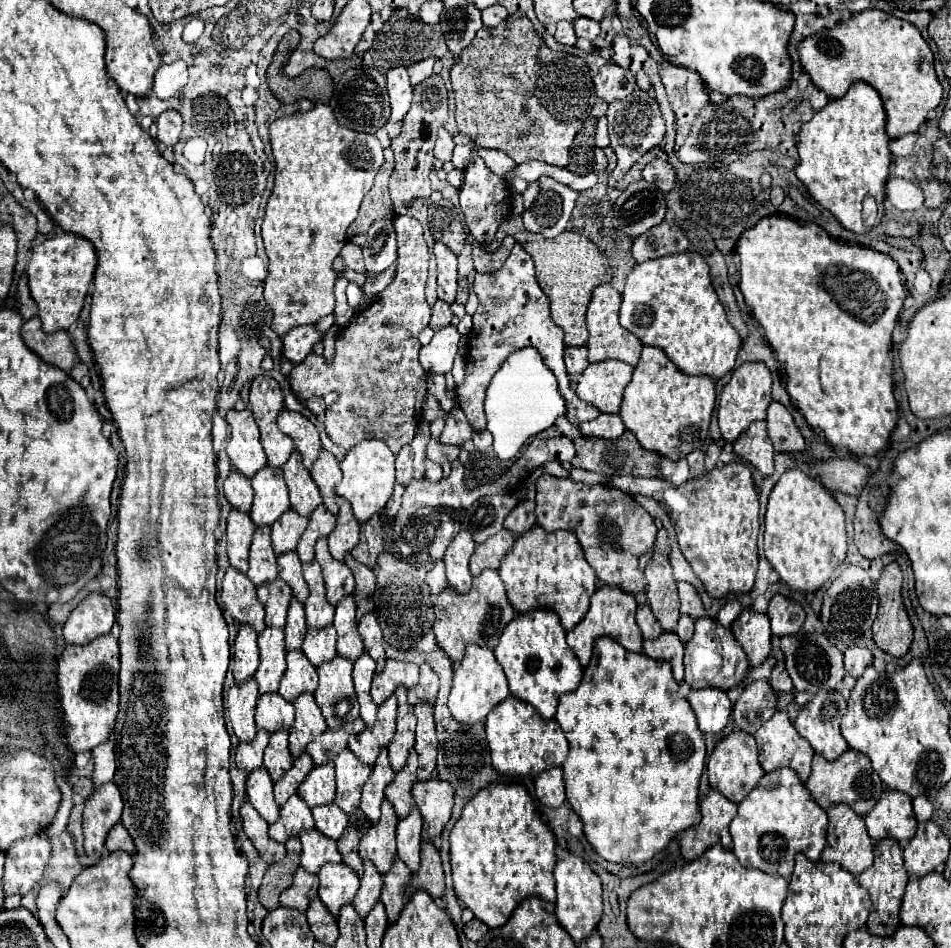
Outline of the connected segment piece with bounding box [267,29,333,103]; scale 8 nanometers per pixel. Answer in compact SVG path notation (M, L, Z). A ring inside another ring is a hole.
M291 29L287 35L283 35L283 39L273 55L273 61L267 69L267 83L273 91L273 95L281 103L295 103L299 99L329 103L329 99L333 95L333 79L325 69L311 67L293 79L283 75L283 65L287 63L287 57L291 55L291 51L297 45L299 45L299 33L295 29Z

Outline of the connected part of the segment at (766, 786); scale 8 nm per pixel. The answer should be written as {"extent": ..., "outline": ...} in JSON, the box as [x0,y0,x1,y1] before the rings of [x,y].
{"extent":[731,767,827,879],"outline":[[[789,767],[765,773],[759,781],[759,785],[745,797],[743,803],[739,803],[739,813],[731,821],[731,837],[733,837],[733,853],[745,867],[755,867],[765,873],[781,875],[785,879],[793,873],[793,859],[797,853],[803,853],[811,861],[819,861],[821,851],[825,847],[825,833],[827,833],[827,813],[815,803],[811,793],[807,791],[805,783],[797,777],[795,771]]]}

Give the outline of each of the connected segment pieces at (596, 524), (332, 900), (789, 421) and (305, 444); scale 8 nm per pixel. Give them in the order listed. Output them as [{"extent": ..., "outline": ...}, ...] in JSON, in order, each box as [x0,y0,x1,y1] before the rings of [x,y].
[{"extent":[537,473,657,593],"outline":[[[543,473],[537,479],[537,525],[545,531],[567,529],[577,535],[587,563],[595,569],[601,583],[621,587],[627,593],[645,589],[637,557],[653,547],[657,527],[653,517],[635,501],[635,497],[605,485],[587,485],[569,477],[559,479]]]},{"extent":[319,865,359,917],"outline":[[[325,865],[319,873],[319,897],[325,903],[325,907],[337,917],[339,909],[353,901],[357,889],[359,889],[359,875],[343,865]]]},{"extent":[765,401,805,453],"outline":[[[771,401],[765,421],[769,439],[777,453],[801,453],[805,449],[801,431],[797,429],[791,413],[779,401]]]},{"extent":[277,409,321,469],"outline":[[[283,409],[279,413],[277,425],[285,435],[289,435],[295,441],[295,449],[301,453],[303,465],[307,469],[311,469],[313,461],[317,459],[317,455],[321,451],[321,441],[319,441],[319,433],[317,433],[315,425],[301,413],[289,411],[289,409]]]}]

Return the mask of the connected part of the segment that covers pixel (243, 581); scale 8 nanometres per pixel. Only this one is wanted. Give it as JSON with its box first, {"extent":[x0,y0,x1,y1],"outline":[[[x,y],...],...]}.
{"extent":[221,567,265,633],"outline":[[[229,567],[225,571],[221,601],[235,617],[235,621],[251,625],[257,633],[265,629],[263,603],[257,599],[257,589],[245,577],[245,573],[239,573],[235,567]]]}

